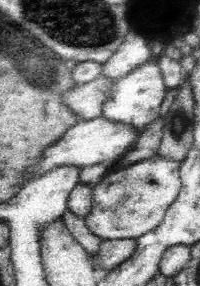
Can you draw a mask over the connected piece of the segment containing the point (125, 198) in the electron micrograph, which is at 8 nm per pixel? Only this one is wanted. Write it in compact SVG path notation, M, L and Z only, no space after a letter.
M154 155L141 160L130 168L110 168L96 182L92 191L92 208L84 216L84 222L89 234L95 238L137 239L144 233L156 228L165 216L168 207L176 200L180 192L180 163L168 160L167 157Z

